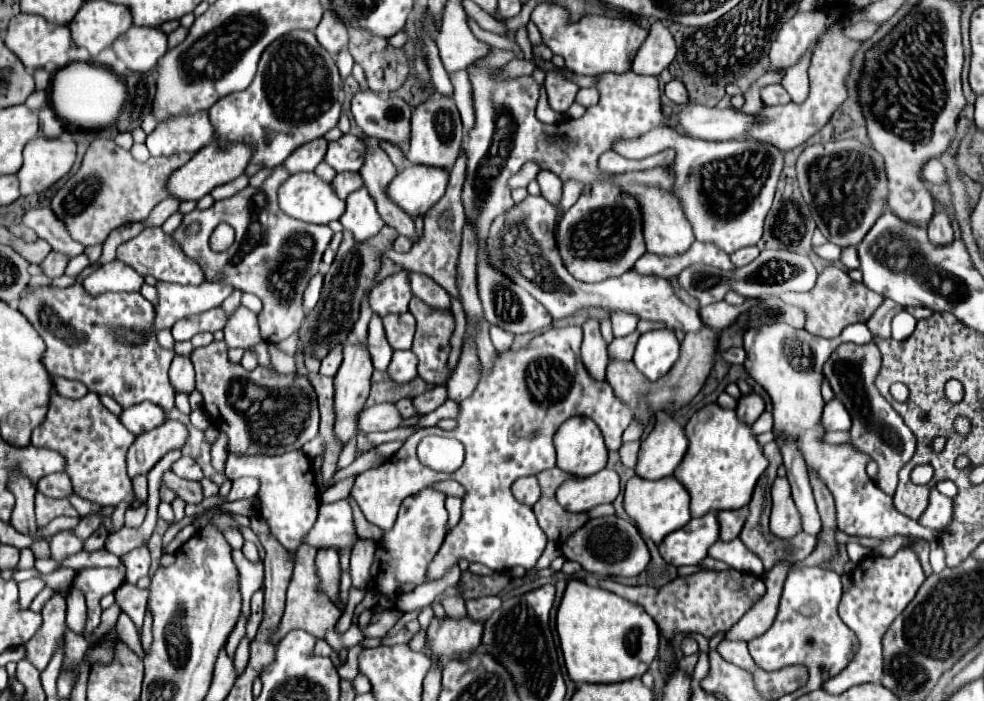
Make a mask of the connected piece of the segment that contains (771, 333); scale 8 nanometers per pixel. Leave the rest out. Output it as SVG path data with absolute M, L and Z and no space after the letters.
M764 324L759 328L750 328L745 334L745 352L747 352L745 368L751 374L751 378L757 380L773 400L773 418L775 418L773 432L785 436L793 434L797 438L797 444L801 446L807 466L811 466L831 490L837 506L837 526L841 532L847 532L849 536L871 536L877 540L901 534L931 542L939 536L939 532L925 528L917 520L911 520L909 516L897 512L893 506L893 498L879 490L875 482L867 476L865 464L869 462L869 456L853 450L849 444L829 446L821 442L823 436L821 368L839 344L843 342L867 344L871 338L865 324L851 324L833 340L813 336L805 330L795 330L789 324Z

